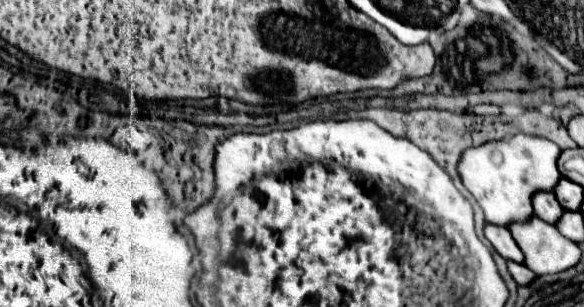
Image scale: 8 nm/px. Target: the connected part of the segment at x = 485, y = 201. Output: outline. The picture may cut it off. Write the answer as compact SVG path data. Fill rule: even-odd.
M514 135L514 139L502 139L498 143L486 143L482 147L464 153L458 165L462 183L476 197L478 205L484 209L486 221L492 225L508 227L510 223L528 221L532 211L532 195L538 191L554 191L560 181L560 171L556 161L560 149L548 139L534 139L532 135Z

